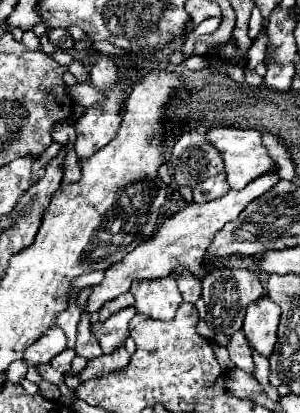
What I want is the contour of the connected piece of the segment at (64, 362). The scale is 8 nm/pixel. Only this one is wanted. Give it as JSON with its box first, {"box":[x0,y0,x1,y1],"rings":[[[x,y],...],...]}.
{"box":[51,348,75,374],"rings":[[[65,348],[63,352],[59,352],[53,360],[51,360],[51,366],[55,368],[55,370],[59,370],[61,374],[65,374],[65,372],[69,372],[71,370],[71,360],[75,358],[75,350],[73,348]]]}

